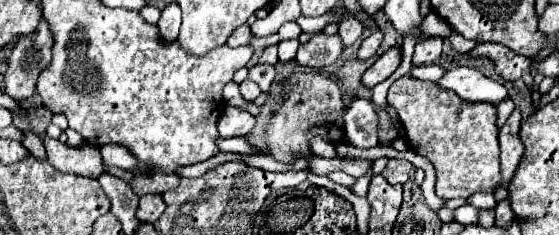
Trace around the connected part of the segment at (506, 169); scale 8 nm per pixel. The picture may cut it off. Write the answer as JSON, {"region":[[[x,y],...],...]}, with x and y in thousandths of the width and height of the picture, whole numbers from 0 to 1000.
{"region":[[[921,464],[907,523],[893,549],[893,617],[896,617],[896,796],[911,796],[925,702],[939,660],[936,600],[928,583],[932,549],[932,481]]]}

